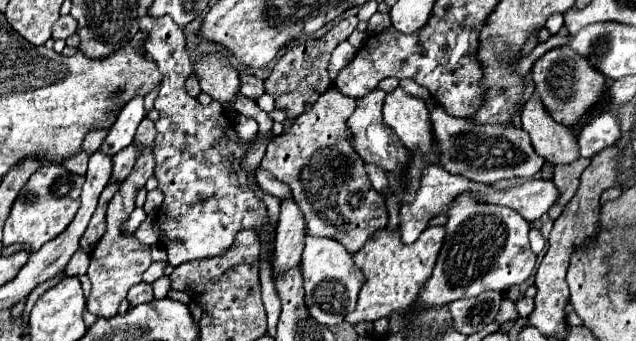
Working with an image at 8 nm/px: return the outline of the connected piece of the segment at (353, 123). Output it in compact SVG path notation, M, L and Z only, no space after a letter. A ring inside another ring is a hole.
M379 88L359 98L355 112L347 120L347 128L349 128L349 136L353 138L353 148L363 158L363 162L377 164L385 172L399 172L411 160L411 154L403 144L395 144L395 134L391 132L391 128L383 124L383 116L381 116L383 100L385 100L385 92Z

